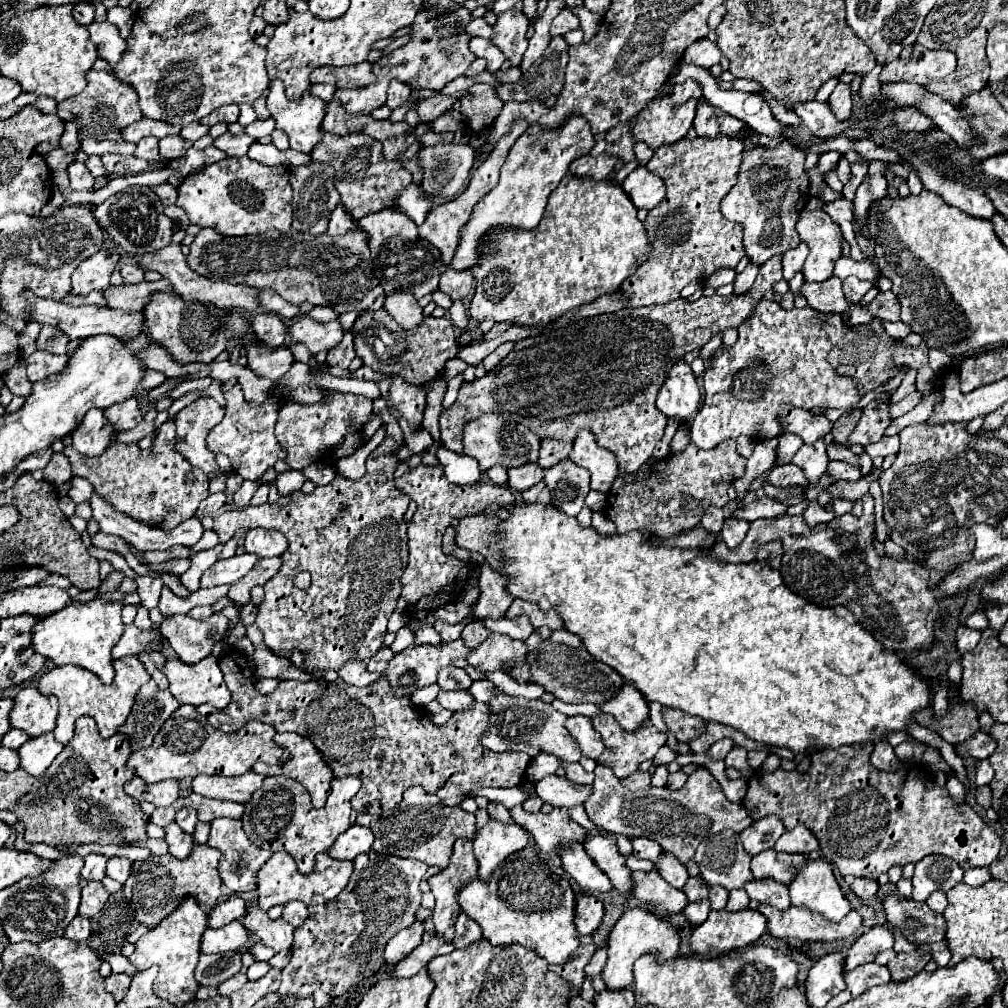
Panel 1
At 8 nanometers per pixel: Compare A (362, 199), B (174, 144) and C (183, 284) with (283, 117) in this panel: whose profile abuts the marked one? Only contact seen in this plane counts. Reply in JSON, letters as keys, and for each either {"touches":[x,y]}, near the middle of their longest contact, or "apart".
{"A":{"touches":[317,144]},"B":"apart","C":"apart"}

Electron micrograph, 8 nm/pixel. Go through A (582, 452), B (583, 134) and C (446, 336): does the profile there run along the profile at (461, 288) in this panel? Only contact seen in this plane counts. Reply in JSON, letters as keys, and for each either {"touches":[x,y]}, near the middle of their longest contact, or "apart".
{"A":"apart","B":{"touches":[458,269]},"C":"apart"}

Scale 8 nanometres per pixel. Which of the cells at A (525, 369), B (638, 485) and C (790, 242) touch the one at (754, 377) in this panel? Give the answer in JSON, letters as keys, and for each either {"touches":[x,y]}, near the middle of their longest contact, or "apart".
{"A":{"touches":[750,313]},"B":{"touches":[713,446]},"C":"apart"}

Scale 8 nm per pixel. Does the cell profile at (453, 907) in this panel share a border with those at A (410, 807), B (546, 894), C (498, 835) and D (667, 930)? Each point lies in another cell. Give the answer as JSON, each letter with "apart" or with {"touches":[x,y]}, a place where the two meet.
{"A":{"touches":[452,849]},"B":{"touches":[458,889]},"C":{"touches":[475,856]},"D":"apart"}

